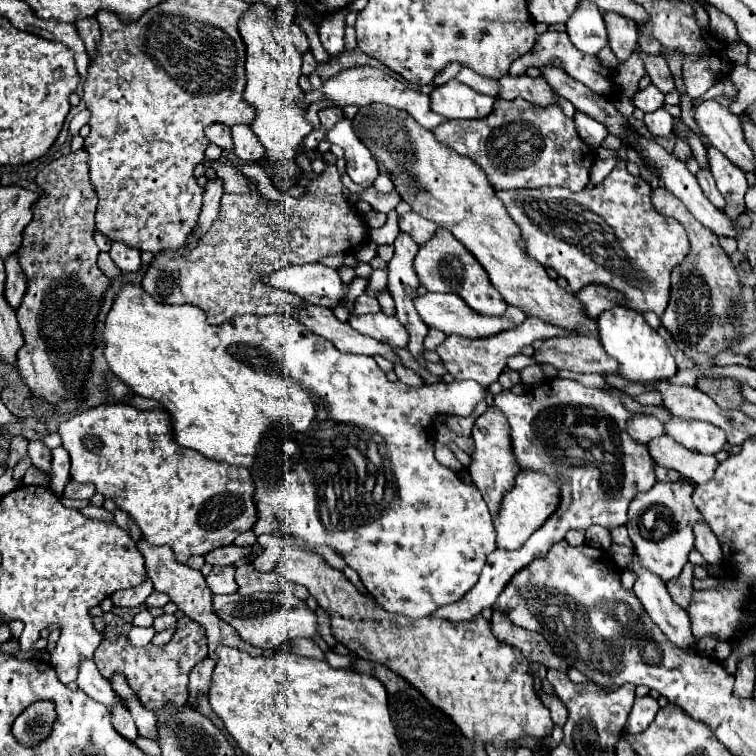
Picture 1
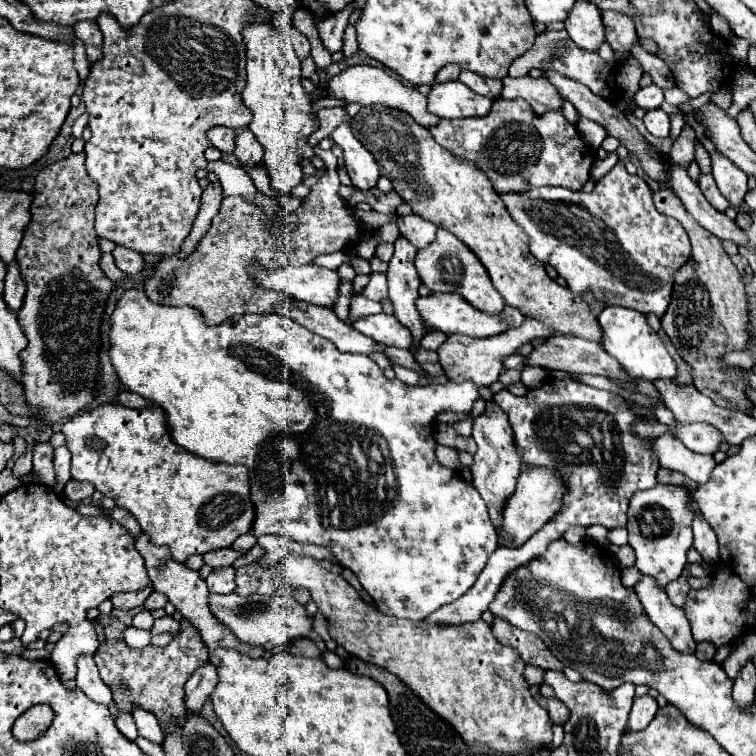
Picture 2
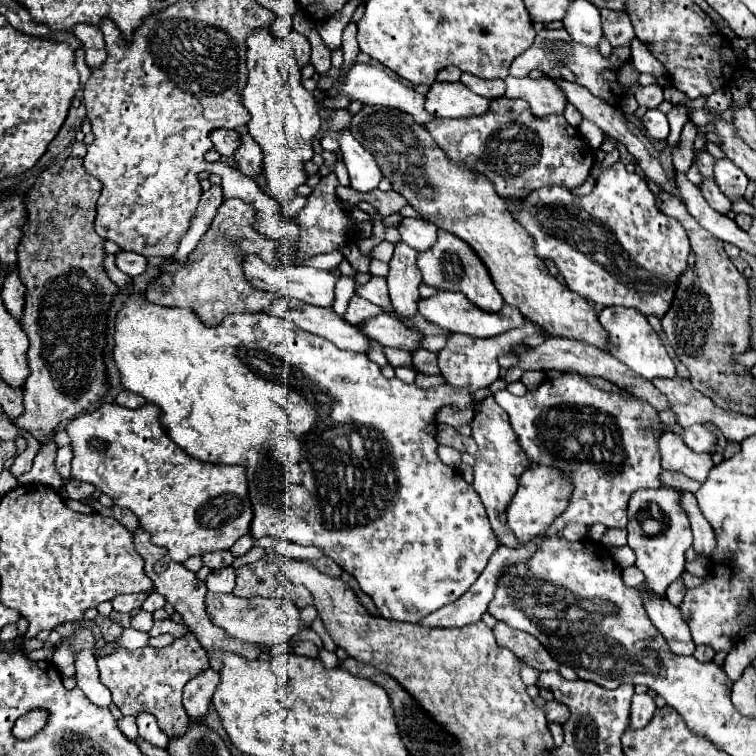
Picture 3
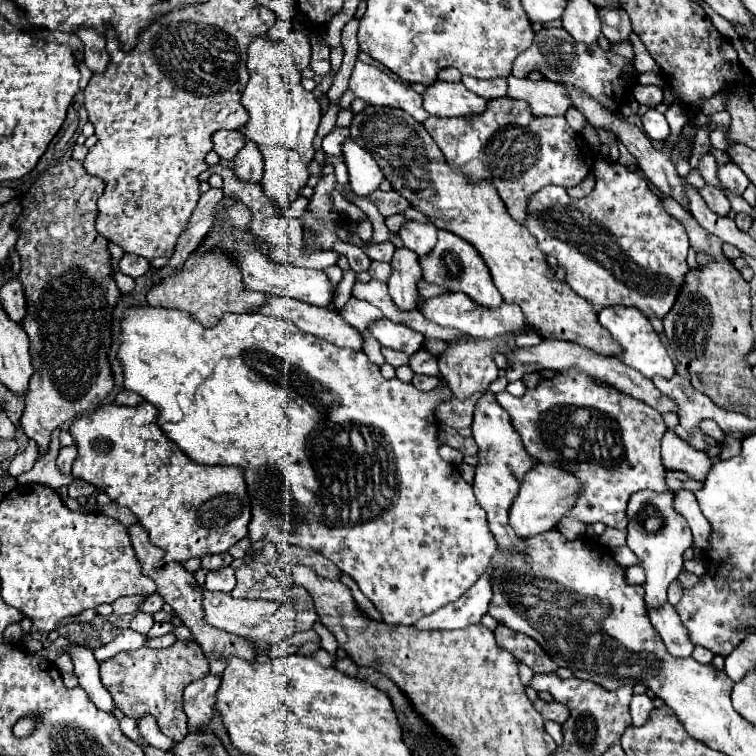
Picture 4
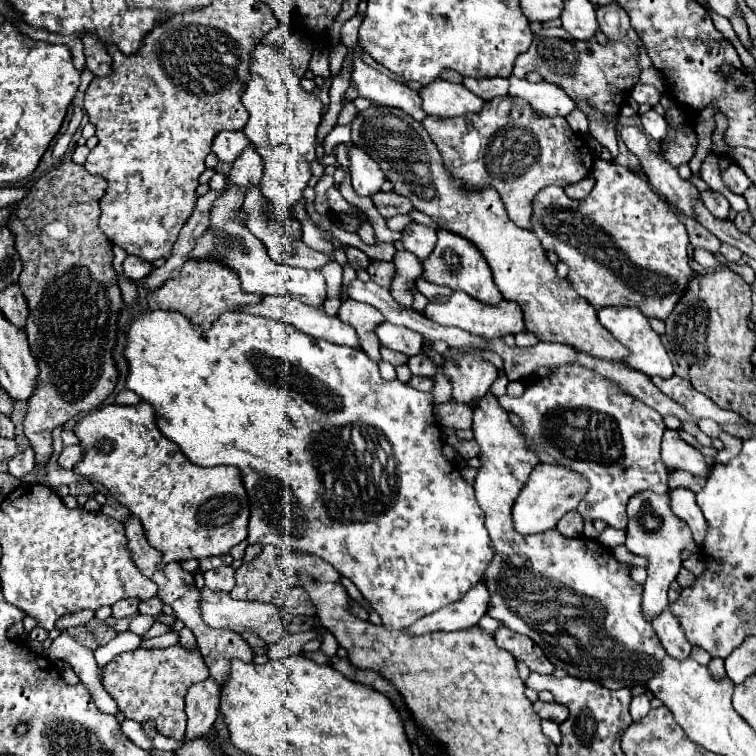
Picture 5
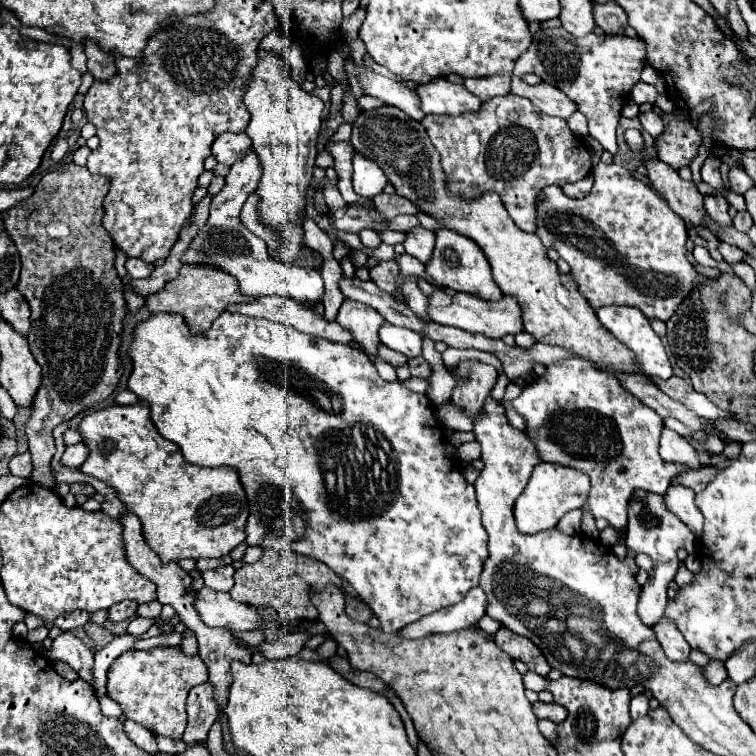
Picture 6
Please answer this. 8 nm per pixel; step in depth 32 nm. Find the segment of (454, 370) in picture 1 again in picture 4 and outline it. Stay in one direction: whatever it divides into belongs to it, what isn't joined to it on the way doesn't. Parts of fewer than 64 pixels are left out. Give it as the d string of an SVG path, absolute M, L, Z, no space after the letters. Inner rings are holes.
M506 336L494 338L494 340L480 340L480 342L466 340L466 342L458 342L458 344L448 344L446 352L440 356L438 366L440 366L442 378L448 382L450 390L456 398L464 400L464 398L470 398L476 392L486 392L488 386L496 380L498 368L494 364L492 356L496 354L498 344L506 344Z

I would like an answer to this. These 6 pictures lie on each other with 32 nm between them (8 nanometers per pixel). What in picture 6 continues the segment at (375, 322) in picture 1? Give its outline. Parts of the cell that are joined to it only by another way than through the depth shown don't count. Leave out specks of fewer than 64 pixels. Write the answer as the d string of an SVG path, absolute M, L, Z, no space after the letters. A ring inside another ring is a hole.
M384 324L380 328L380 340L396 350L402 352L408 358L418 358L422 354L422 336L408 330L408 328L400 328L400 326L392 326L392 324Z

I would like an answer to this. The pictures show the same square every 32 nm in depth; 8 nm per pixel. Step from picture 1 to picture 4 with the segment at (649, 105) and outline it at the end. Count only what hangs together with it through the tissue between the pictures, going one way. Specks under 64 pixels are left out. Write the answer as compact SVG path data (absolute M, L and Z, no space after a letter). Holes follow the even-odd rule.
M636 84L632 88L632 96L636 98L638 104L646 104L650 108L658 106L662 102L662 90L658 86L642 86L642 84Z

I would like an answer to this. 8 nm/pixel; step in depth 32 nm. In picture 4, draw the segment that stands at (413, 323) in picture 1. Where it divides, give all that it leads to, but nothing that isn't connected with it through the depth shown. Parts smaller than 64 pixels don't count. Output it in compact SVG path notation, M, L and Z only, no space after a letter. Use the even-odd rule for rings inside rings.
M398 248L392 258L392 276L388 280L390 296L400 310L414 310L418 298L418 280L422 278L420 262L408 248Z

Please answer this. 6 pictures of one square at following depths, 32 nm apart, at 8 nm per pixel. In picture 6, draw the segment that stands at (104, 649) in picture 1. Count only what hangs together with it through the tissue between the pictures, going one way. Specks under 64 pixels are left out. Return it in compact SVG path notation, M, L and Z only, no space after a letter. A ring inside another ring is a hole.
M158 646L152 650L128 650L114 660L108 672L108 696L120 704L124 716L146 726L156 736L182 738L186 728L186 698L192 686L208 680L208 668L198 656L186 656L180 648Z

